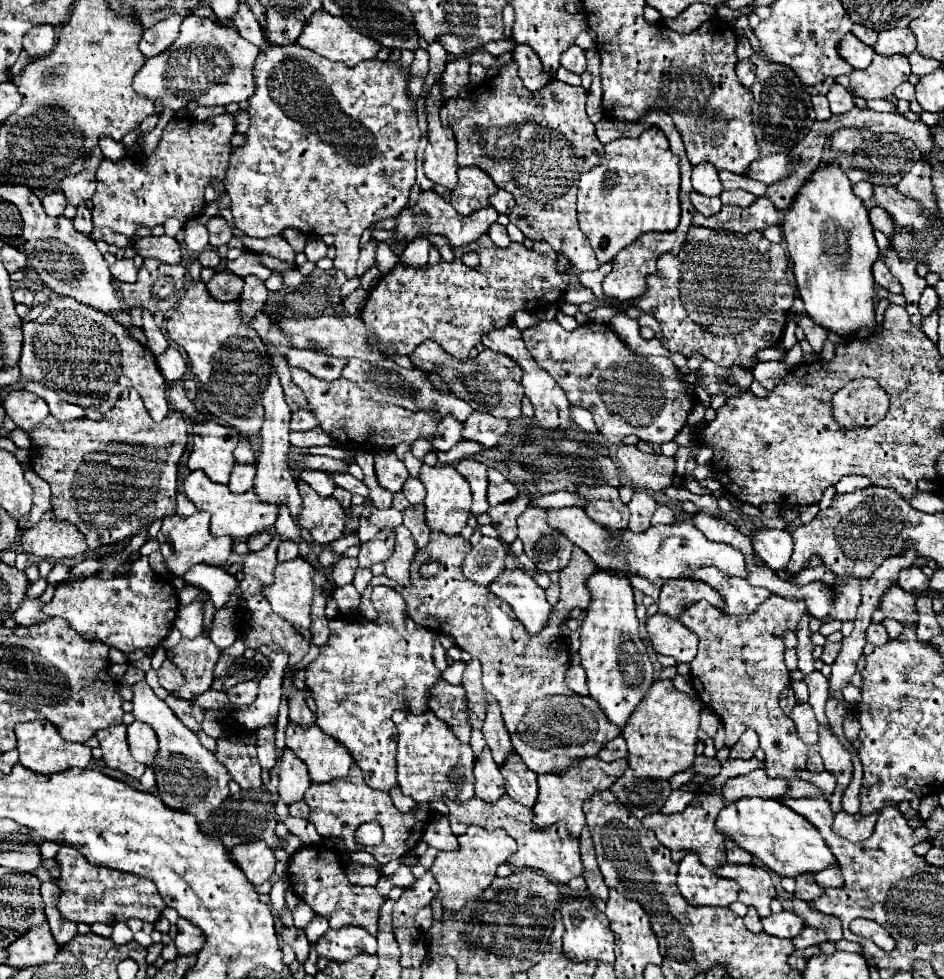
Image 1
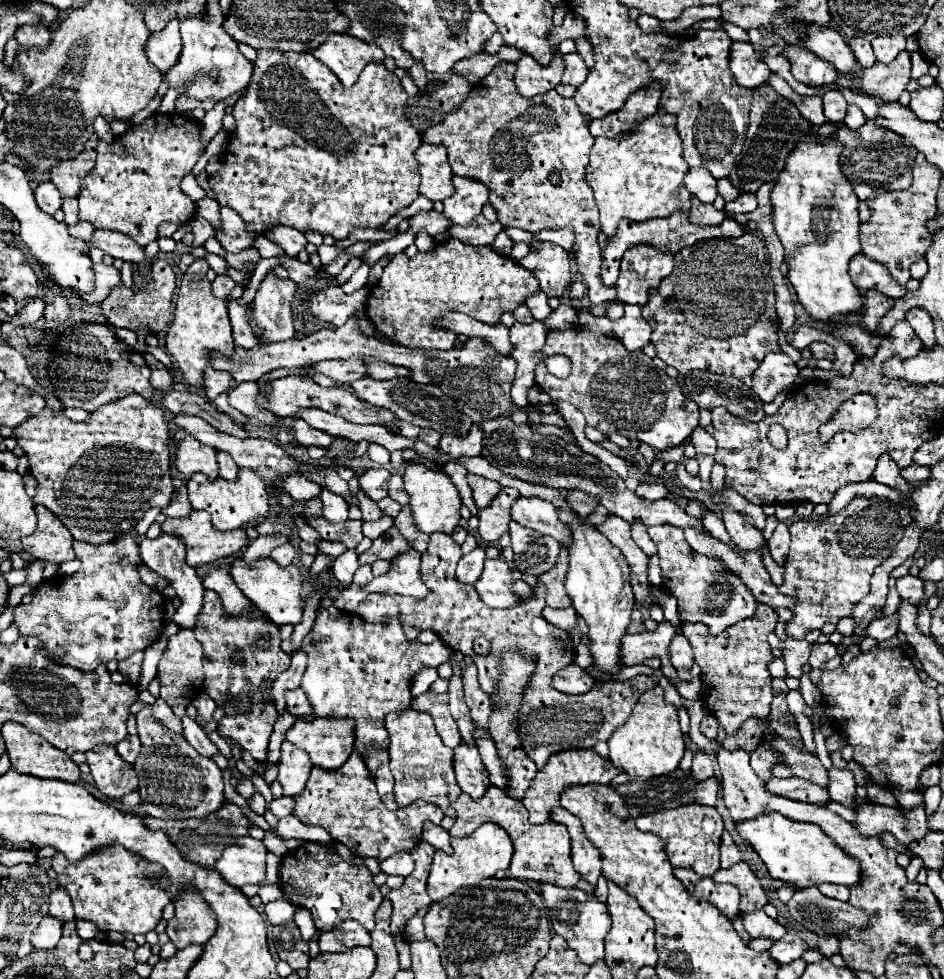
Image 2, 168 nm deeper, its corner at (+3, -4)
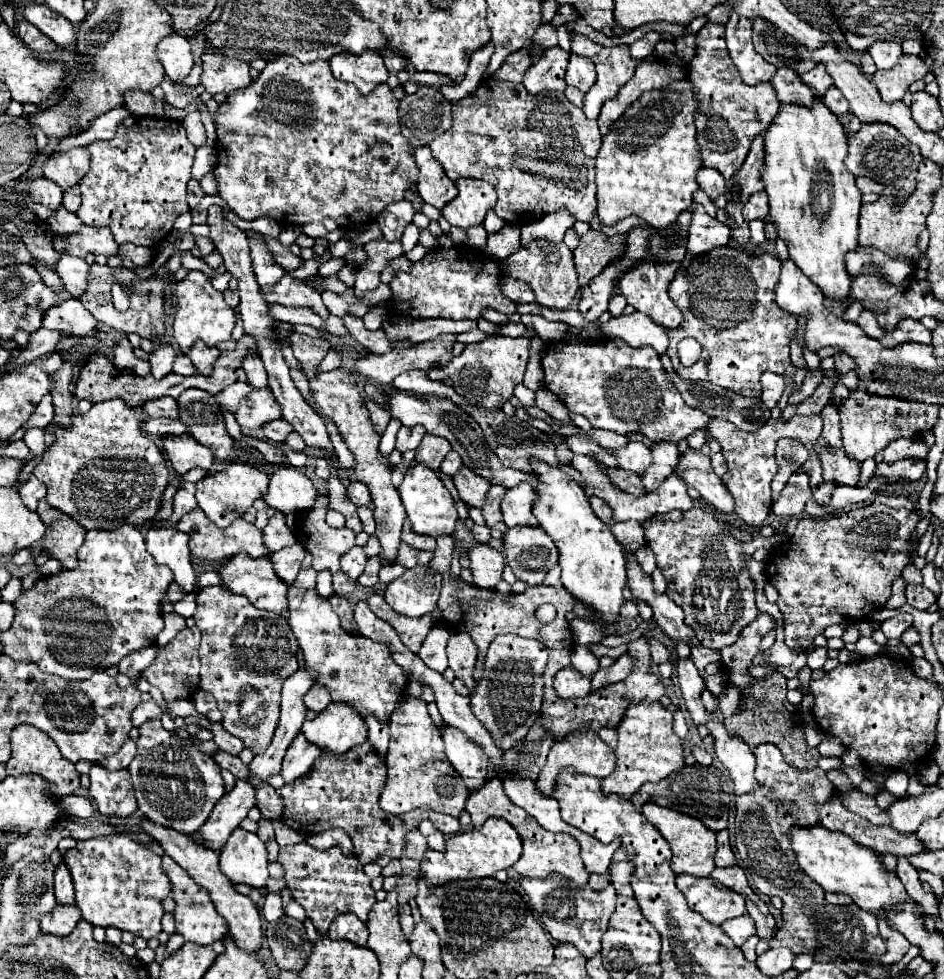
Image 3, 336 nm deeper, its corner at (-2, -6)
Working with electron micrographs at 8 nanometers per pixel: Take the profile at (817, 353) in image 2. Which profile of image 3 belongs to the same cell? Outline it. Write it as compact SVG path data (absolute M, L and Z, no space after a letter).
M837 353L833 359L835 359L835 369L837 369L841 375L857 369L857 363L855 363L849 355L845 355L845 353Z

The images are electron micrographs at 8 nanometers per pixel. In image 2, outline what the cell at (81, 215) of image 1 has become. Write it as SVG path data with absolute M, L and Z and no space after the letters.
M64 199L62 211L66 215L66 219L64 219L66 225L76 225L80 221L78 219L78 199Z

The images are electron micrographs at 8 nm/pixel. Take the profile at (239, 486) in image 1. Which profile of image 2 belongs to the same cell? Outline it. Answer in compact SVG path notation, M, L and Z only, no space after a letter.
M220 451L220 457L218 457L218 465L220 465L220 477L222 477L222 479L234 481L234 479L238 477L238 471L240 471L240 467L234 463L234 459L232 459L228 453Z

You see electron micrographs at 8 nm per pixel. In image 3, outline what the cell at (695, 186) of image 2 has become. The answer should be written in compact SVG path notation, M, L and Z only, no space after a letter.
M703 167L699 173L697 173L697 183L699 187L711 197L711 199L717 199L719 195L725 193L725 179L723 175L717 171L717 169L709 169L709 167Z

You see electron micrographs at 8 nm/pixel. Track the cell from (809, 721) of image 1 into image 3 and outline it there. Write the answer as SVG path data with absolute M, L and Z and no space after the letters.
M761 743L753 749L757 757L755 779L761 789L737 797L737 819L735 819L735 849L741 859L741 867L751 875L755 887L763 895L777 895L783 901L781 917L783 925L777 929L777 939L789 947L795 955L821 951L823 945L815 929L815 913L825 905L825 891L813 883L797 867L795 851L787 845L791 827L815 827L819 825L819 805L827 803L835 787L827 779L827 773L819 767L811 771L793 771L777 745Z

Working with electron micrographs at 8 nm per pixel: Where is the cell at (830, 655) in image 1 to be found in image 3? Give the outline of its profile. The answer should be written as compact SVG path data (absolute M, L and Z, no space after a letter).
M809 647L807 649L807 667L811 669L821 669L827 661L827 649L821 647Z

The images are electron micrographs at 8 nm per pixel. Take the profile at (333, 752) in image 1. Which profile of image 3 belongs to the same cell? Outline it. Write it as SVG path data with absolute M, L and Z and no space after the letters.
M329 703L313 721L305 721L301 731L321 751L333 755L343 755L349 747L367 741L367 725L349 703Z

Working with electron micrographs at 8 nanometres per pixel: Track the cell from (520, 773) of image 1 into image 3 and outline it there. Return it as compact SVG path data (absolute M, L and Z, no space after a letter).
M517 635L495 637L489 645L483 665L483 677L471 691L471 711L491 733L493 741L501 749L513 747L517 739L523 739L533 721L541 715L543 699L543 671L547 663L545 647L537 641L529 641Z

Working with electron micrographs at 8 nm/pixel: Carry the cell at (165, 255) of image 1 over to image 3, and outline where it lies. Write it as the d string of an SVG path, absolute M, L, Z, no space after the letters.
M83 225L77 233L55 237L53 247L59 253L69 253L77 257L85 257L87 253L111 257L111 255L117 255L117 249L119 249L119 245L113 243L113 235L107 227L97 229L87 225Z

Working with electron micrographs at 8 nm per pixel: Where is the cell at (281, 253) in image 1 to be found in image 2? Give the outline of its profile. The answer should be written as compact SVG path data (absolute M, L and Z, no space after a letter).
M280 255L278 259L280 259L282 267L288 271L290 279L292 279L292 281L296 281L296 283L304 283L310 275L314 275L314 273L316 273L316 269L314 269L310 263L302 263L302 261L298 261L298 257Z

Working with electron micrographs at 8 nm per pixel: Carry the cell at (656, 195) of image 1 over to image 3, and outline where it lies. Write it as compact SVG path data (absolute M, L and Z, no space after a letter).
M681 79L665 89L655 89L641 93L637 103L633 103L613 125L611 131L603 137L603 145L597 153L595 165L595 183L597 183L597 217L605 225L615 225L617 221L639 215L653 227L671 225L681 211L691 205L691 195L699 187L697 171L703 167L701 149L695 139L695 113L697 99L691 81Z

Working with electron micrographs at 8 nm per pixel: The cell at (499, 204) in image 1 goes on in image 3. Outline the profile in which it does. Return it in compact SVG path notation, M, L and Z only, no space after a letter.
M489 211L483 221L483 227L487 229L487 233L497 233L497 231L501 231L501 227L505 227L505 221L501 217L497 217L495 211Z

